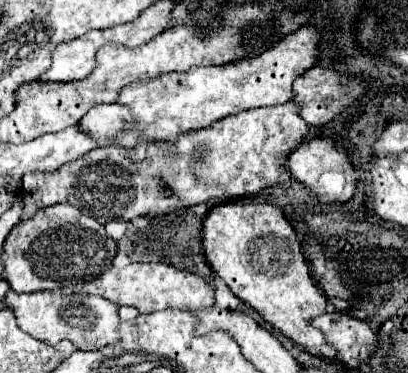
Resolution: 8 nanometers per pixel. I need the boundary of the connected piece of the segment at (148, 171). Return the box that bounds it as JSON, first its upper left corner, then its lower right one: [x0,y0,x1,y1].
[19,102,309,222]

